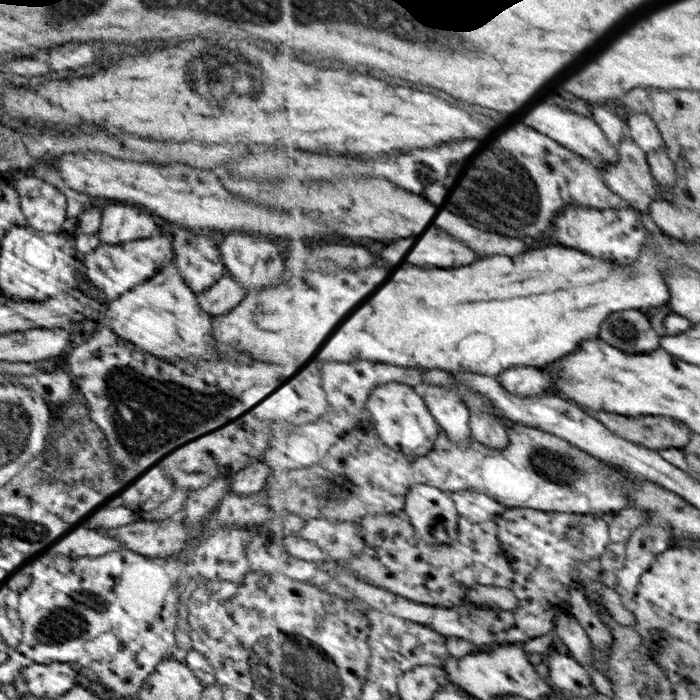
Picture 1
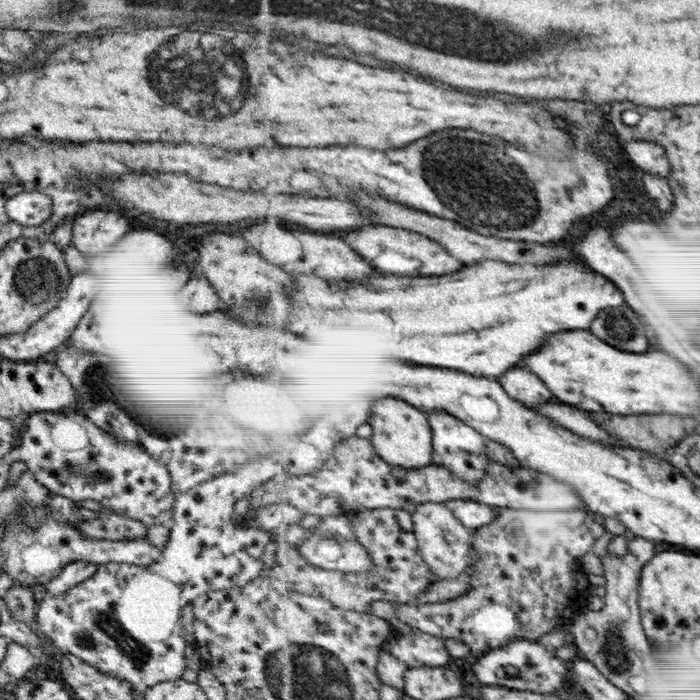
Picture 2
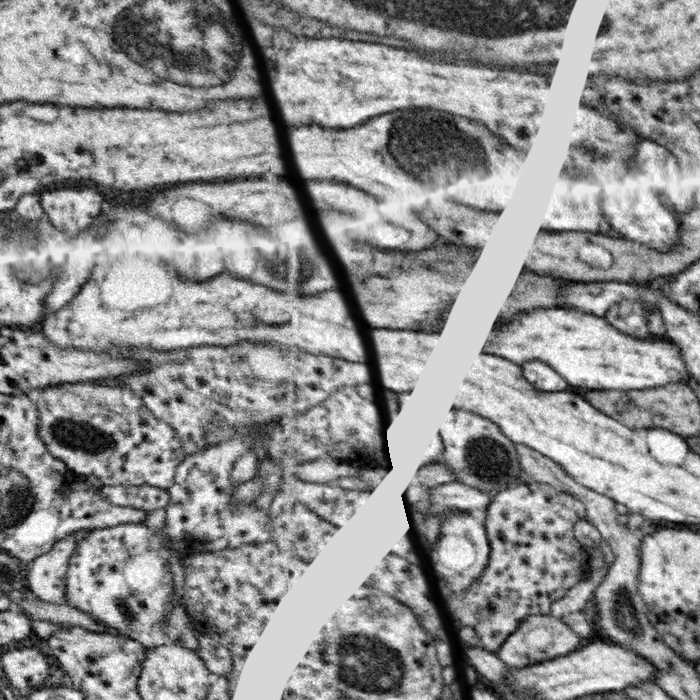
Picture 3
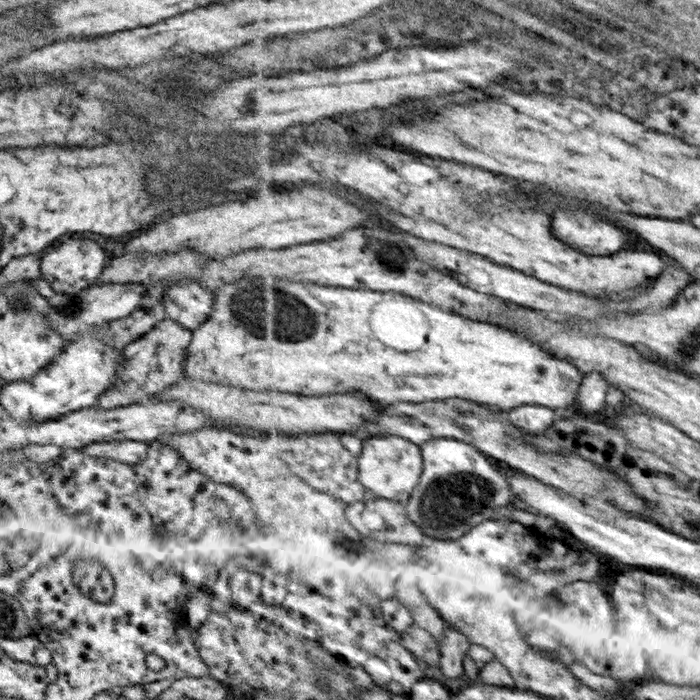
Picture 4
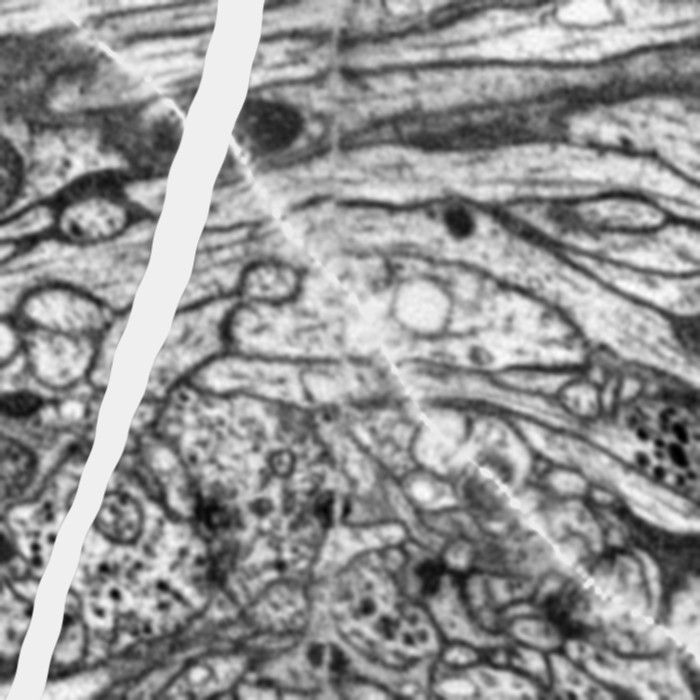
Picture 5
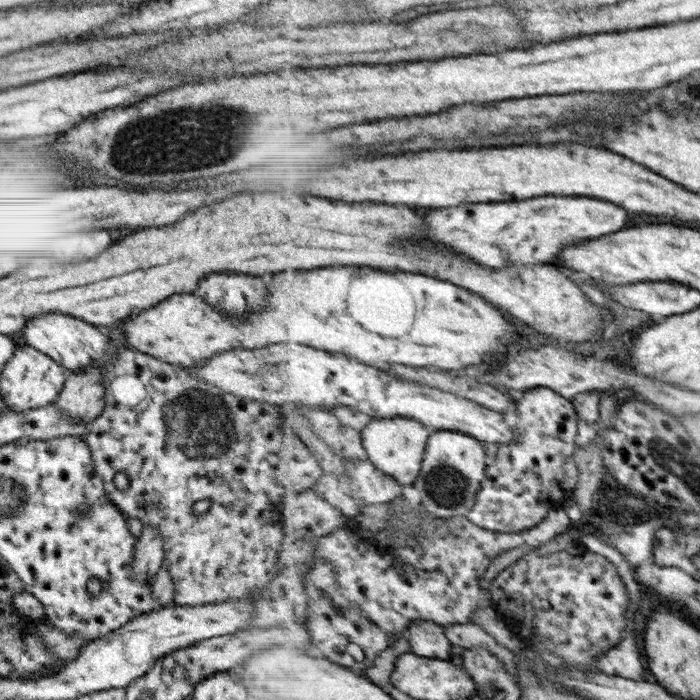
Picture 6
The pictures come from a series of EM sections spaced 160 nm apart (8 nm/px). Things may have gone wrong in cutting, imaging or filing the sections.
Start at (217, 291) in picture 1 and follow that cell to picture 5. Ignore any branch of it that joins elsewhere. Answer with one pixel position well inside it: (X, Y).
(170, 350)

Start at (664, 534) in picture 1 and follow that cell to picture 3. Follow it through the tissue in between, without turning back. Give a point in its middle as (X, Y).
(624, 617)

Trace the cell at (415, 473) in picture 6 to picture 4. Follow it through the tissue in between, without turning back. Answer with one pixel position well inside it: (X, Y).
(392, 467)

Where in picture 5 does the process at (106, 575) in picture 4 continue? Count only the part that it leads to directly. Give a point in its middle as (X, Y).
(114, 515)

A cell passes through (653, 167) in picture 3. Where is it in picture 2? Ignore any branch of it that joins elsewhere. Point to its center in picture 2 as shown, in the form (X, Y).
(651, 158)

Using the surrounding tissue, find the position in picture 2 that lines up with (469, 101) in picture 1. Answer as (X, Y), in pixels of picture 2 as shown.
(442, 84)

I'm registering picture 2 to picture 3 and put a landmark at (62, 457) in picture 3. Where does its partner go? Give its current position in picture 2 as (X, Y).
(55, 487)

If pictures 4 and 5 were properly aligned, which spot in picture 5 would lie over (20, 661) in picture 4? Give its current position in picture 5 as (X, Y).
(20, 597)

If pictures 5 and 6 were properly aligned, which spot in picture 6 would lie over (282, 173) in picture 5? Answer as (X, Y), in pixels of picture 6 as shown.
(239, 175)

